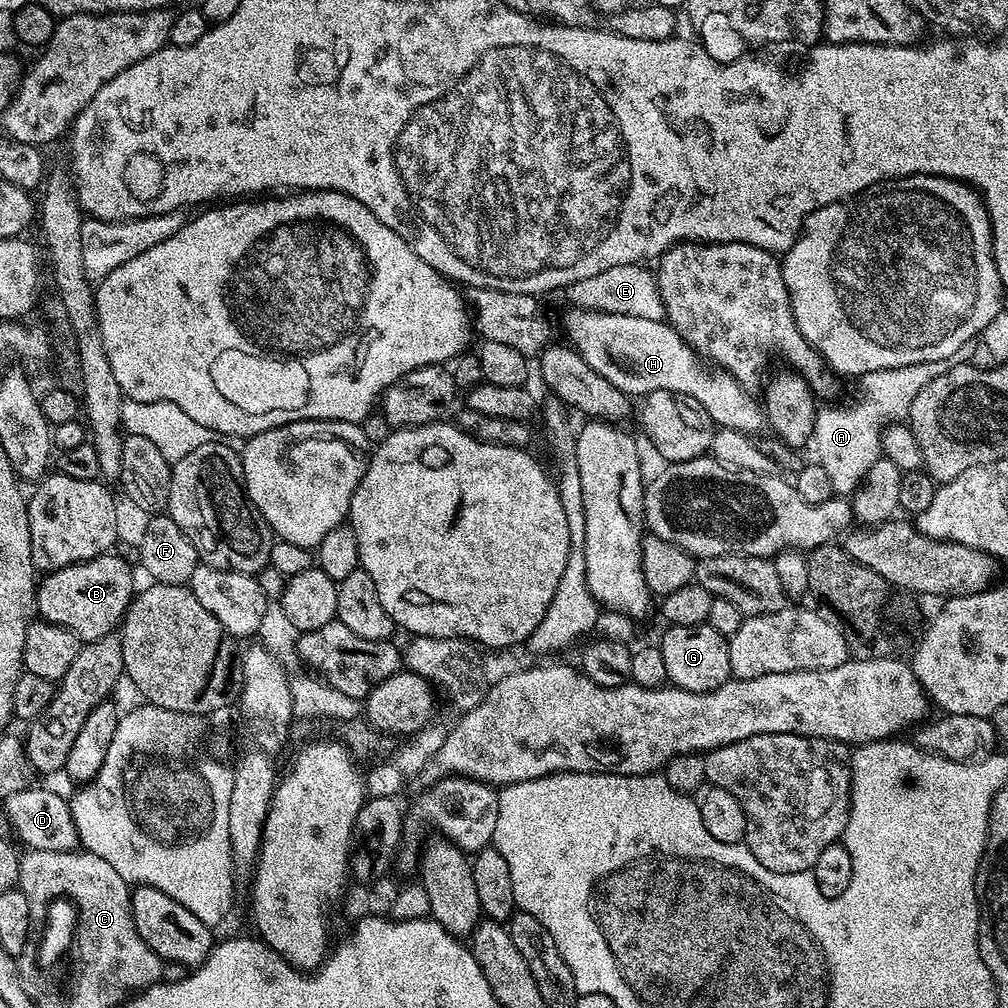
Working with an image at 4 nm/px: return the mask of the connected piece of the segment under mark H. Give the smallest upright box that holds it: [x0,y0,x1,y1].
[564,307,765,434]

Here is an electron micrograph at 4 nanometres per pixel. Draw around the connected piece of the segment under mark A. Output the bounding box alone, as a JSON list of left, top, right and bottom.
[811,340,976,497]

